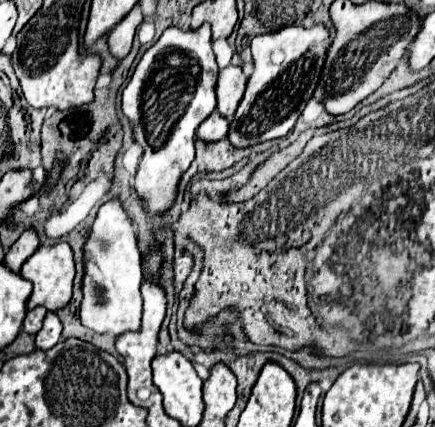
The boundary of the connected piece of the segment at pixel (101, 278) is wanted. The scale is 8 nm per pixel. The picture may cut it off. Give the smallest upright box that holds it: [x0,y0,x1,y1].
[81,201,141,337]

